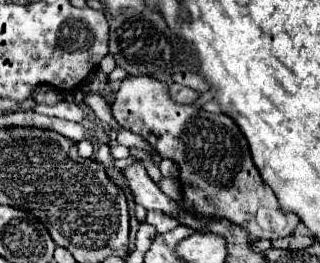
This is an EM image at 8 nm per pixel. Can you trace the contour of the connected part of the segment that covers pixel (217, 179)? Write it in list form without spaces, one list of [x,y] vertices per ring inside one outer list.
[[[127,75],[117,91],[115,103],[113,103],[113,115],[119,121],[121,127],[129,129],[135,135],[141,135],[151,143],[151,147],[163,157],[171,159],[179,165],[179,185],[185,195],[185,207],[193,209],[197,217],[223,217],[229,219],[231,223],[247,229],[249,237],[253,239],[279,239],[293,234],[300,219],[293,213],[285,213],[279,207],[279,201],[271,187],[261,179],[257,167],[253,165],[249,145],[245,135],[241,133],[239,125],[225,113],[209,113],[201,107],[195,105],[179,105],[171,101],[167,93],[167,85],[149,77],[149,75],[139,75],[131,77]]]

